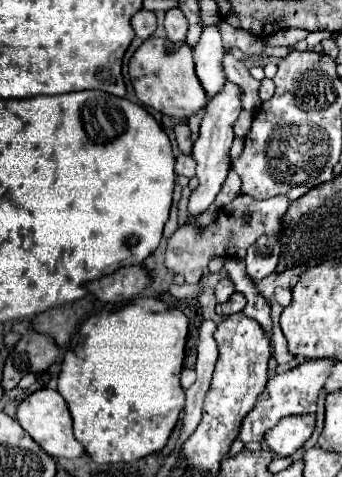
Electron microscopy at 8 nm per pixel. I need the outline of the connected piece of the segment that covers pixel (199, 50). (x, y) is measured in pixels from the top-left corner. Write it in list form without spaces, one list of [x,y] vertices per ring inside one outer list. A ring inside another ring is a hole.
[[[206,26],[202,30],[202,36],[196,46],[192,46],[194,62],[196,62],[196,74],[208,94],[212,98],[220,88],[226,76],[222,74],[222,54],[224,54],[224,42],[218,26]]]

